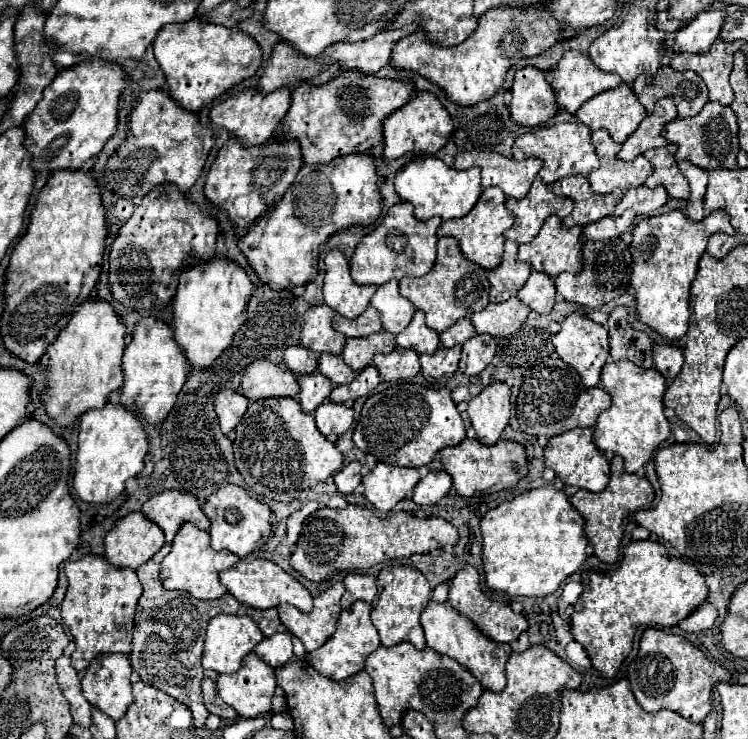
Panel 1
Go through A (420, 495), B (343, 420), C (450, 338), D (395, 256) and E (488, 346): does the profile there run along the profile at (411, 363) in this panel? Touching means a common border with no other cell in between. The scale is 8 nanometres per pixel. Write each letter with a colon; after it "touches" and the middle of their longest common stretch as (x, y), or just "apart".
A: apart
B: apart
C: apart
D: apart
E: apart

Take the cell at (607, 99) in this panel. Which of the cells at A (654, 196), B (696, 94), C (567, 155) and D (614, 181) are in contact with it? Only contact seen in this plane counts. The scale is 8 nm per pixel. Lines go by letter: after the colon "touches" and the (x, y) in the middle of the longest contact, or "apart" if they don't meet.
A: apart
B: touches (638, 99)
C: touches (585, 125)
D: touches (609, 134)

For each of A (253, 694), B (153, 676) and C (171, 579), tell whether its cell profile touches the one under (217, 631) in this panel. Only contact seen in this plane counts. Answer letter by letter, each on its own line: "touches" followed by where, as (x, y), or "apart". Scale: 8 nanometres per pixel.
A: touches (240, 665)
B: touches (231, 614)
C: apart

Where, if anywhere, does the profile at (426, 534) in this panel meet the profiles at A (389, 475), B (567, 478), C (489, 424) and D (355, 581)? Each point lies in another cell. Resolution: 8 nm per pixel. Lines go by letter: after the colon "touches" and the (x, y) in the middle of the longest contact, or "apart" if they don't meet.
A: touches (387, 513)
B: apart
C: apart
D: touches (356, 571)

